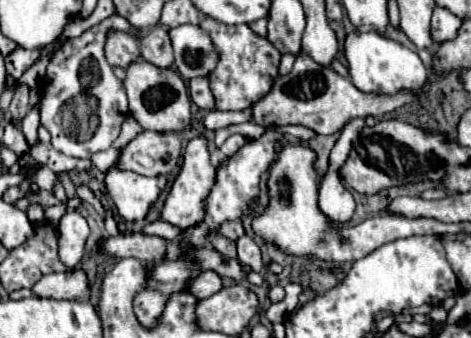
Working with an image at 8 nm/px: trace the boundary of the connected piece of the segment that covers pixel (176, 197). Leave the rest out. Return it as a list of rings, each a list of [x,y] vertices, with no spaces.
[[[194,137],[188,141],[186,151],[184,151],[184,165],[180,175],[176,177],[168,199],[164,203],[162,209],[162,221],[168,221],[180,229],[188,229],[194,227],[196,223],[200,223],[206,215],[204,207],[206,207],[206,195],[210,195],[210,189],[214,187],[214,179],[216,179],[216,169],[210,163],[210,153],[208,153],[208,141],[206,137]]]

